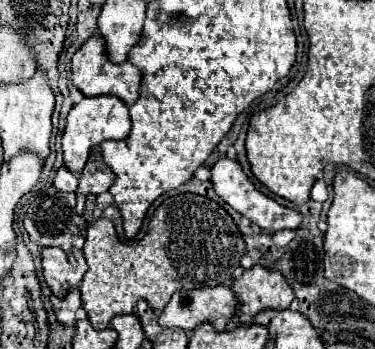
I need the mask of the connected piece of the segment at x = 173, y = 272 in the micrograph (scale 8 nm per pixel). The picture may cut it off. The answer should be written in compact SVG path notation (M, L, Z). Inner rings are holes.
M193 193L167 197L155 209L149 221L149 231L139 241L119 241L113 223L109 219L97 219L87 227L87 237L83 245L83 255L89 265L79 287L83 309L87 311L89 323L97 331L107 329L115 315L133 313L139 299L145 299L153 311L157 309L161 311L169 303L171 295L179 289L215 287L229 283L233 271L239 267L239 259L243 257L243 253L245 253L243 237L233 219L227 215L227 211L215 201Z

